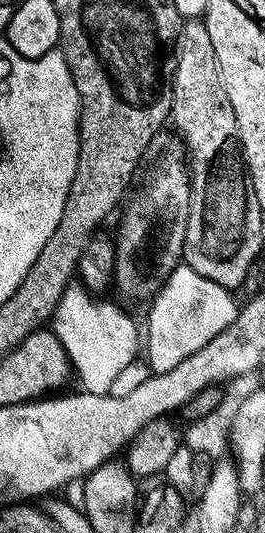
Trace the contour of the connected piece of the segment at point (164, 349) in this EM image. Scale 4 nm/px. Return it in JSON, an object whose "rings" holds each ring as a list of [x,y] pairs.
{"rings":[[[179,263],[169,272],[160,289],[152,298],[149,309],[149,357],[147,364],[153,373],[171,371],[171,367],[179,367],[187,355],[195,355],[199,347],[211,343],[219,331],[223,331],[237,318],[239,312],[238,302],[233,302],[234,294],[224,289],[219,283],[211,283],[211,279],[203,279],[199,271],[195,271],[189,265]]]}

